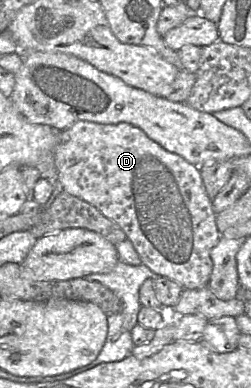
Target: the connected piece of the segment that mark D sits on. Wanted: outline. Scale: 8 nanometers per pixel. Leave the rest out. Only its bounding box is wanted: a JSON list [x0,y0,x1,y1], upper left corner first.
[54,121,221,289]

